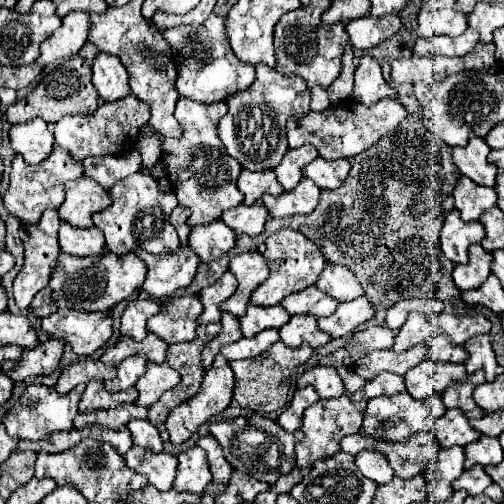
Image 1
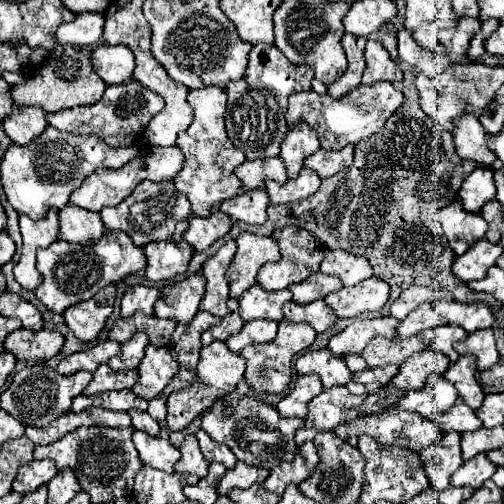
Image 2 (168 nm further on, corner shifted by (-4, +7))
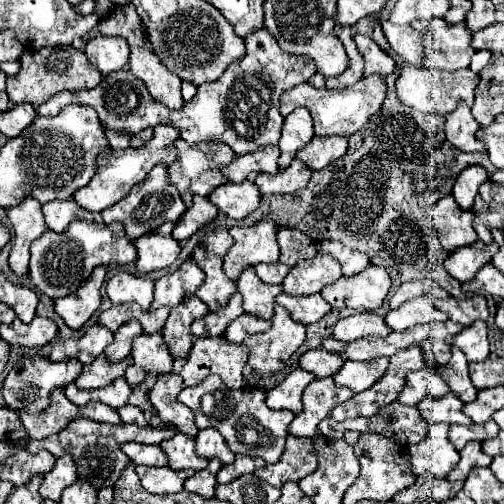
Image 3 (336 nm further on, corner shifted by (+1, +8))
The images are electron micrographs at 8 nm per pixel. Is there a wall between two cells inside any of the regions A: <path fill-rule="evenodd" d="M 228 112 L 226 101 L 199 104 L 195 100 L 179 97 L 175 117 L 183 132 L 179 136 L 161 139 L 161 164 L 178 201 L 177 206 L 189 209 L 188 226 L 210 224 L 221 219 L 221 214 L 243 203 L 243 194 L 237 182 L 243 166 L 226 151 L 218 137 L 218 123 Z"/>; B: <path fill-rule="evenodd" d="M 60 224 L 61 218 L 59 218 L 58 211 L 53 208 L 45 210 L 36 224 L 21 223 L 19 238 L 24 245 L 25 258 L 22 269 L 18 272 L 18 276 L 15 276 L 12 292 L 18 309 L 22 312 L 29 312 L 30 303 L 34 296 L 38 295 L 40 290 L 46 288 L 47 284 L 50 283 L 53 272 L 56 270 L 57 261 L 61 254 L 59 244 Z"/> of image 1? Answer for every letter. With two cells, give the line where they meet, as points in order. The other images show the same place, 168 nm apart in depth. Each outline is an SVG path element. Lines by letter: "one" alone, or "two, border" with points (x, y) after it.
A: one
B: one

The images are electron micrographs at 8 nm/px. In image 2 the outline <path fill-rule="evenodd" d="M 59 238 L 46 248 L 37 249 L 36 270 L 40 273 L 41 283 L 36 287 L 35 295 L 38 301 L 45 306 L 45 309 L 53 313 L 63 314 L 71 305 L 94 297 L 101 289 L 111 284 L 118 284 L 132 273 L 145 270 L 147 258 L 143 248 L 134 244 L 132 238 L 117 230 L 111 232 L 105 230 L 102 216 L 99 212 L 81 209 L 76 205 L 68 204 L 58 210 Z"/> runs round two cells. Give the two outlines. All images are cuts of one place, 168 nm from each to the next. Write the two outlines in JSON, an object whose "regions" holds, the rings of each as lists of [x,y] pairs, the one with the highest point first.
{"regions":[[[[68,204],[58,210],[59,239],[74,244],[92,244],[105,234],[105,225],[99,212]]],[[[107,230],[100,240],[85,245],[58,238],[50,246],[37,249],[36,270],[40,273],[41,283],[36,287],[35,295],[45,309],[63,314],[71,305],[91,299],[106,286],[118,284],[132,273],[144,271],[146,264],[143,248],[135,245],[124,231]]]]}

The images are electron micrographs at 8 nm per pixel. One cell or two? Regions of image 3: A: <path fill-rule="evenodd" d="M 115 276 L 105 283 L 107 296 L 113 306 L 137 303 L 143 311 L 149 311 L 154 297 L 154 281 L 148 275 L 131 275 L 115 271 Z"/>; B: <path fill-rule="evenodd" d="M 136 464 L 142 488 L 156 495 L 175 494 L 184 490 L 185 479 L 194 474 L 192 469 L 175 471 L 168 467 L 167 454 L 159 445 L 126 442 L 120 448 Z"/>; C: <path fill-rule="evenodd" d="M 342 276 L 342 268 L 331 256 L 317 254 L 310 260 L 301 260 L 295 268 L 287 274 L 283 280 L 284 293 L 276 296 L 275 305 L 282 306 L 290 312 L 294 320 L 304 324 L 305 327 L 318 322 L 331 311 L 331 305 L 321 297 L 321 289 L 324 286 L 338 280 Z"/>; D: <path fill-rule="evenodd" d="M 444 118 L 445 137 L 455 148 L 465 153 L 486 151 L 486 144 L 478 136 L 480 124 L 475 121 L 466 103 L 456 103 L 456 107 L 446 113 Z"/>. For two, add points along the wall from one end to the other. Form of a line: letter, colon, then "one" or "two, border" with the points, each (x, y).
A: one
B: two, border (136, 465), (152, 466), (167, 466)
C: two, border (284, 293), (291, 295), (319, 293)
D: one

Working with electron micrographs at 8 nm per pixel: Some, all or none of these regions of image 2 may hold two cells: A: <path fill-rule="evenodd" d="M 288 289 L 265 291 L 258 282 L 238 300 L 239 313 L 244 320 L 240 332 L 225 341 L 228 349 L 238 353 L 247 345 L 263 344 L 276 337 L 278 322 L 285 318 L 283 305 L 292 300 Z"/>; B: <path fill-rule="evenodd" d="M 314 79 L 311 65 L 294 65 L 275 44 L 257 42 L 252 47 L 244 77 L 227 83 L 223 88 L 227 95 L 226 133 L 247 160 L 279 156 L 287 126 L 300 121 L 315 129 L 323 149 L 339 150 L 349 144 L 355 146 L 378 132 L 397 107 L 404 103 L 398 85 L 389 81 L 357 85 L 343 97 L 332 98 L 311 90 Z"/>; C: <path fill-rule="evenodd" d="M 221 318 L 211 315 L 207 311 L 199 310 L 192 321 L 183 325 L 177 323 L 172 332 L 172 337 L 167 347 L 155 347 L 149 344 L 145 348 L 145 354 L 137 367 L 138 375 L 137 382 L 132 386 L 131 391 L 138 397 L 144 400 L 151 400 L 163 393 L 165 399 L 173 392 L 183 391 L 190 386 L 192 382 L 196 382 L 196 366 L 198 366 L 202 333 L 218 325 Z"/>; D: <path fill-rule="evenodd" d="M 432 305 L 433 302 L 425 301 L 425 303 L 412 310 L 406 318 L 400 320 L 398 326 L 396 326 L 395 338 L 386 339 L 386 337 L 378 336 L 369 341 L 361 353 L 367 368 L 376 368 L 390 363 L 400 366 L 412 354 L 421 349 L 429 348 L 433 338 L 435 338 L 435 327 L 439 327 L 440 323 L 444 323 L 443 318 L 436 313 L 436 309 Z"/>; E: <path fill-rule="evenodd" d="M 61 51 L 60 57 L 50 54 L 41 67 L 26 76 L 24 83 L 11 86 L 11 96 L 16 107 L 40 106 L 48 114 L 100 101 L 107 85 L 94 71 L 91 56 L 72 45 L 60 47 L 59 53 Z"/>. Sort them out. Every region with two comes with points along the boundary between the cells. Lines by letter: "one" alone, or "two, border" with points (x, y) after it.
A: two, border (245, 322), (258, 318), (277, 322)
B: two, border (310, 90), (296, 91), (288, 98), (284, 116), (287, 125)
C: two, border (167, 347), (169, 354), (178, 365), (178, 369), (163, 389), (163, 392)
D: two, border (434, 328), (424, 328), (407, 338), (396, 337)
E: one

